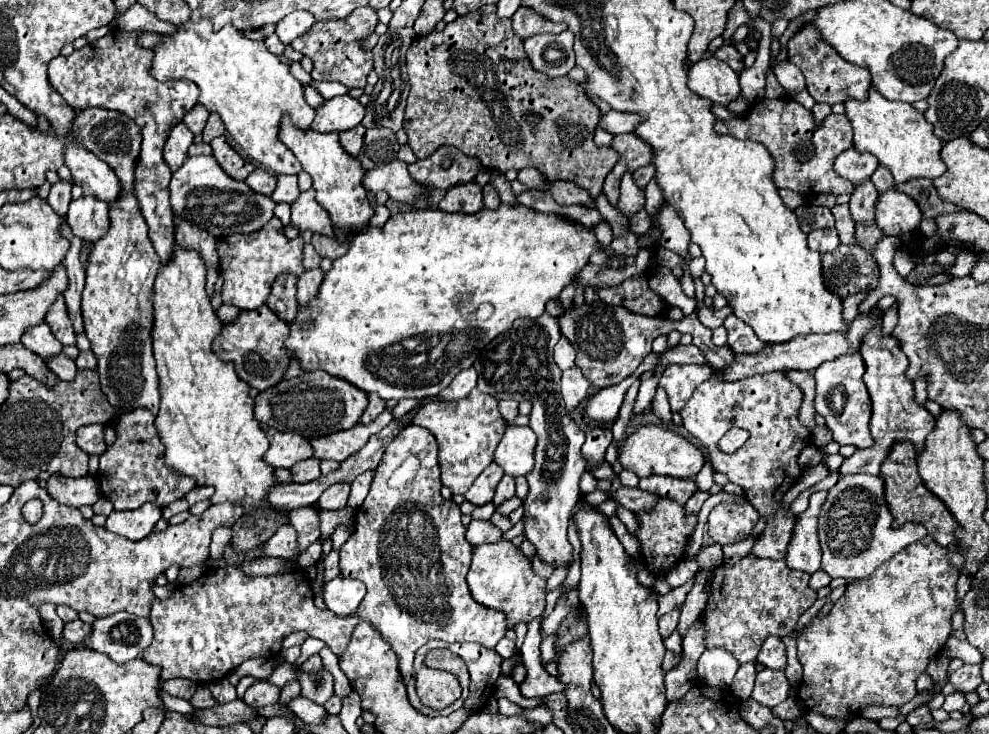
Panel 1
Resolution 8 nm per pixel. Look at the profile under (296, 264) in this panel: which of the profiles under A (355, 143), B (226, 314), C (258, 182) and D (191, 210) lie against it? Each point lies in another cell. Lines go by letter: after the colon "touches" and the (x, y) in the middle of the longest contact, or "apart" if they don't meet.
A: apart
B: touches (233, 305)
C: apart
D: touches (247, 233)

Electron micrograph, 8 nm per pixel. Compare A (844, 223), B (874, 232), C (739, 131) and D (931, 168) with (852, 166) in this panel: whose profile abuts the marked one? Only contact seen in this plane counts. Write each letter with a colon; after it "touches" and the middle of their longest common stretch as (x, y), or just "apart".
A: apart
B: apart
C: touches (837, 172)
D: touches (869, 153)

